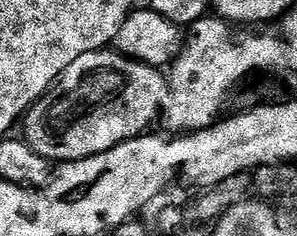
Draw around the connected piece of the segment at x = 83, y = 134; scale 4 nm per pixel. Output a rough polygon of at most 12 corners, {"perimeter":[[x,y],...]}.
{"perimeter":[[82,54],[24,113],[53,162],[90,158],[161,119],[161,69]]}

